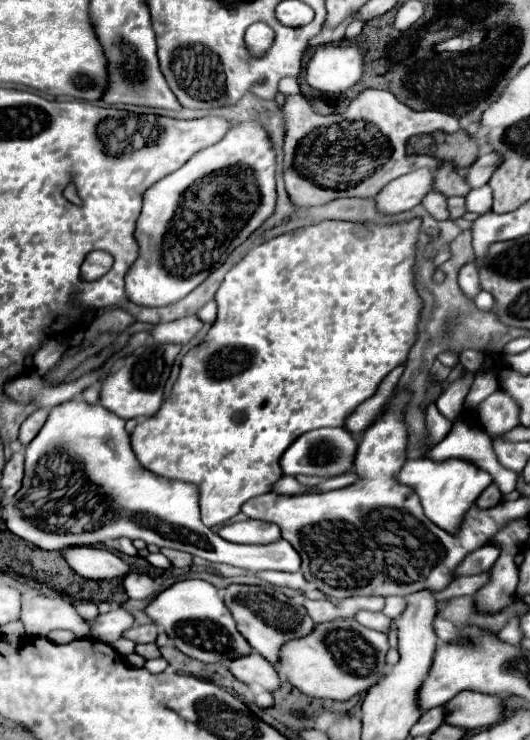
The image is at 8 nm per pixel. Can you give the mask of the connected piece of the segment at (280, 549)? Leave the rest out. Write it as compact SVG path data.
M75 398L49 410L45 426L25 450L25 478L19 492L29 492L29 484L37 484L37 480L53 480L57 464L73 464L73 468L81 468L81 476L85 476L85 484L81 484L81 488L85 488L81 490L85 492L85 504L95 508L101 520L97 520L93 528L81 528L81 532L49 532L49 528L37 528L29 516L21 516L21 508L17 508L17 500L13 500L13 504L5 506L1 516L15 536L37 548L61 552L71 546L95 546L117 538L141 538L159 548L175 548L209 562L229 564L249 572L297 572L301 566L297 550L283 538L259 546L233 544L201 524L197 486L161 478L137 464L129 444L129 434L125 432L125 420L105 410L101 404L87 404L85 400Z

